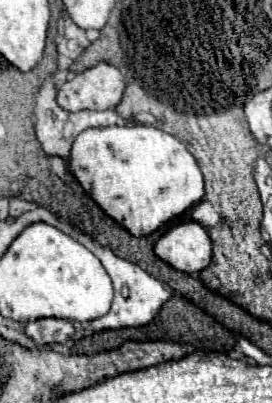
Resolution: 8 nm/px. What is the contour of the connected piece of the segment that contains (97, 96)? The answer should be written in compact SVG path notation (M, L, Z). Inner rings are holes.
M100 62L80 74L74 74L58 90L58 106L68 112L110 110L122 100L124 76L108 62Z

